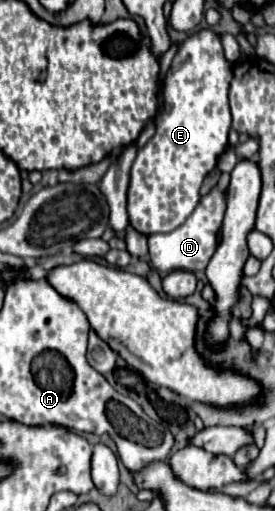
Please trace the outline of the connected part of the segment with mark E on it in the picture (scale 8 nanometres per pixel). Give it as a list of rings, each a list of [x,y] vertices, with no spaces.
[[[202,29],[188,39],[178,43],[178,51],[172,59],[172,65],[166,73],[162,103],[156,113],[156,133],[154,137],[138,149],[136,161],[130,173],[130,189],[128,189],[128,217],[136,231],[144,235],[152,233],[168,233],[174,231],[186,217],[194,211],[200,201],[200,185],[204,177],[216,167],[218,157],[228,147],[228,131],[230,131],[230,107],[228,107],[228,87],[230,87],[232,71],[222,53],[220,35],[210,29]]]

